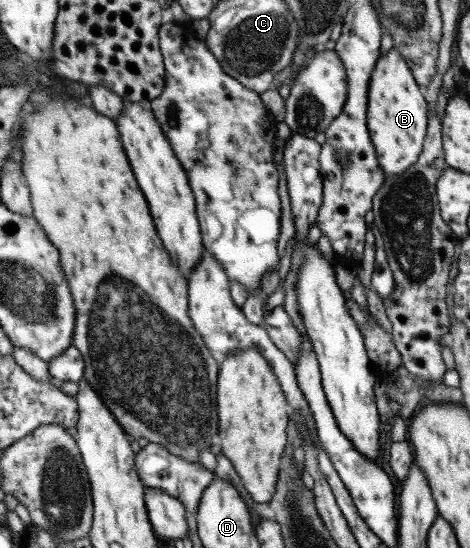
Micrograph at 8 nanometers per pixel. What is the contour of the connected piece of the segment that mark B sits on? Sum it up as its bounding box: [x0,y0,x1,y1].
[366,48,428,177]

